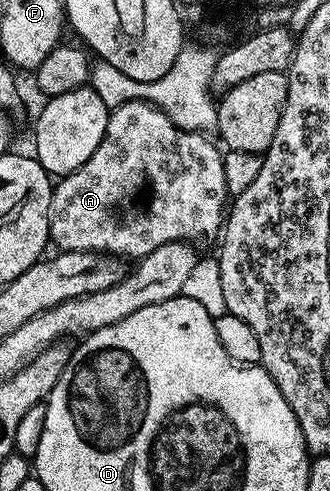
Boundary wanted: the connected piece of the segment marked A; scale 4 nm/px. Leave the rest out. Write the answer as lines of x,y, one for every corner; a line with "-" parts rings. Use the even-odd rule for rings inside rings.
130,100
122,104
120,108
110,109
105,134
101,138
97,150
93,150
91,157
76,172
62,177
54,185
51,194
51,217
49,218
50,243
54,247
56,244
56,249
65,252
108,252
124,258
138,258
157,250
157,246
165,246
165,242
173,242
174,240
196,242
195,240
203,240
206,236
218,237
225,223
225,209
228,207
229,197
225,186
223,152
220,145
214,139
212,140
202,132
190,132
184,128
178,128
161,109
145,100

